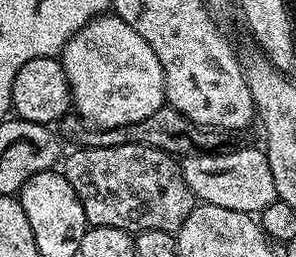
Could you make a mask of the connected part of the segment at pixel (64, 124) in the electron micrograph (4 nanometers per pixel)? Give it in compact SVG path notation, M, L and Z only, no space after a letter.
M163 105L152 116L137 123L126 124L124 127L99 127L98 124L84 121L79 116L65 116L58 123L58 130L65 139L72 144L79 144L84 148L114 148L122 144L142 144L150 148L158 148L162 152L173 156L187 156L190 154L210 154L225 149L225 135L215 128L194 124L182 112L173 106Z

